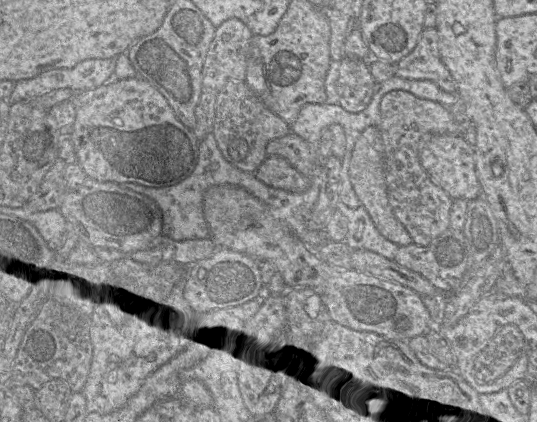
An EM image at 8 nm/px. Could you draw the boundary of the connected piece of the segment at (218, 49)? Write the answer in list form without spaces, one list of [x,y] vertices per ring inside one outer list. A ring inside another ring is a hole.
[[[238,18],[216,27],[202,68],[203,91],[219,92],[228,81],[245,81],[253,32]]]

